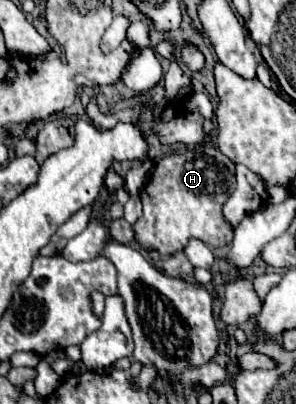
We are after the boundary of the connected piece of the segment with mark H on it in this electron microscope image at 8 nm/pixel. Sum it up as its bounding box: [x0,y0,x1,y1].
[134,144,234,258]

